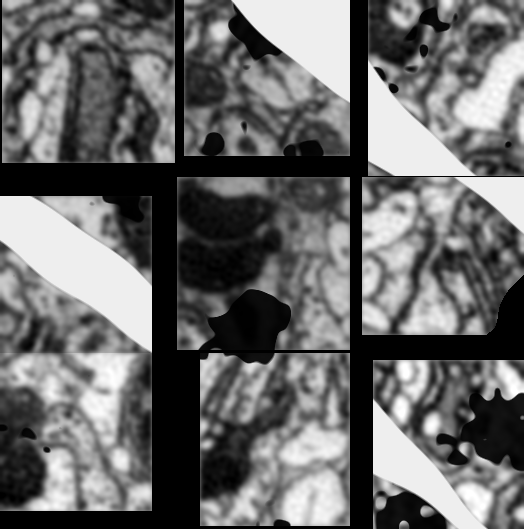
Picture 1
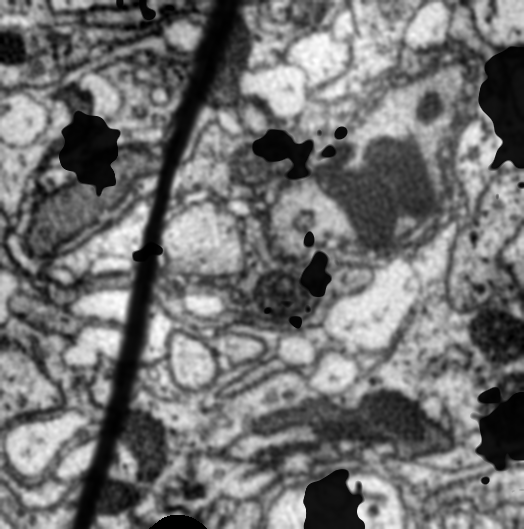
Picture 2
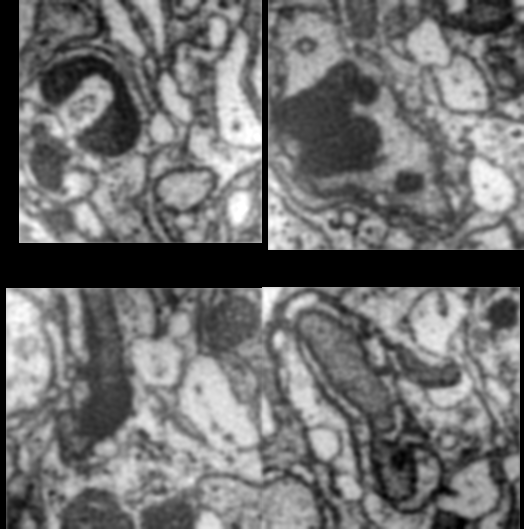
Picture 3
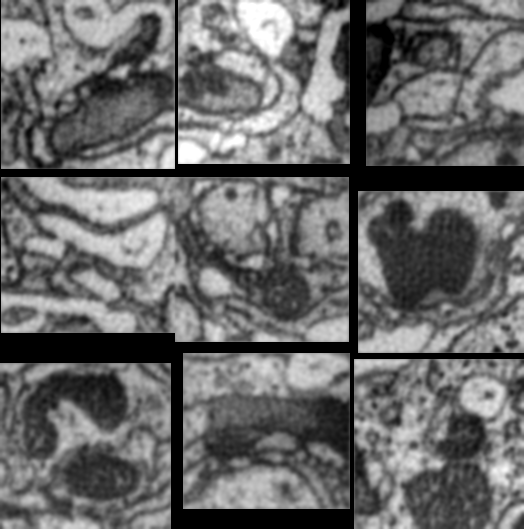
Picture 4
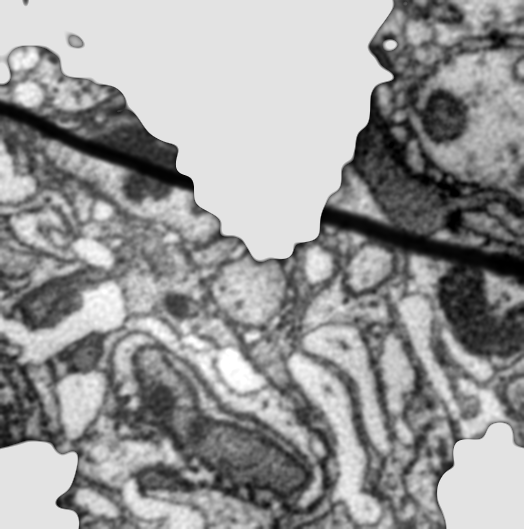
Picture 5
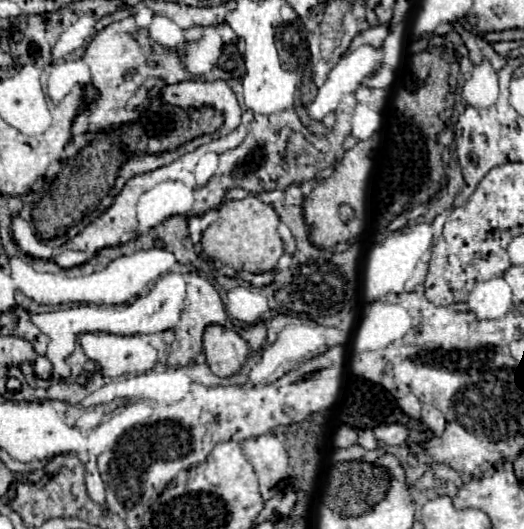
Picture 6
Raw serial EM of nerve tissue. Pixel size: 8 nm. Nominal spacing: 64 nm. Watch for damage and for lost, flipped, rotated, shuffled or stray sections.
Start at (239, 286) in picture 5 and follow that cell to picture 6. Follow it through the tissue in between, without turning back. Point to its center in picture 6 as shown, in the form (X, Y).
(244, 238)

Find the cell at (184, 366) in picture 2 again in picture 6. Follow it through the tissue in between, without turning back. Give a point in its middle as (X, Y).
(226, 352)

